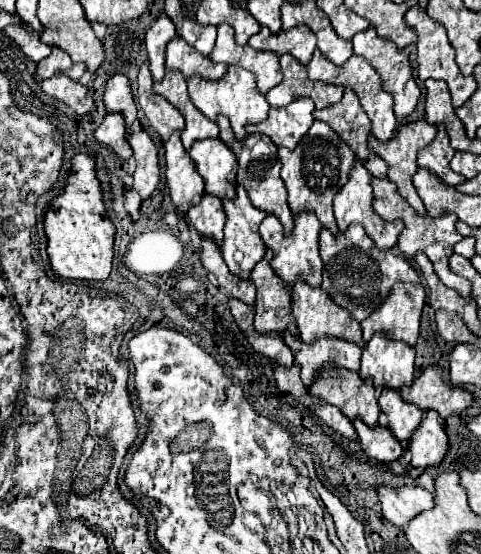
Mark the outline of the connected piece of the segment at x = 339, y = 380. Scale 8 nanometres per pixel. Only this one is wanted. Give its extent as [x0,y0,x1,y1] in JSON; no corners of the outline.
[311,367,379,427]

